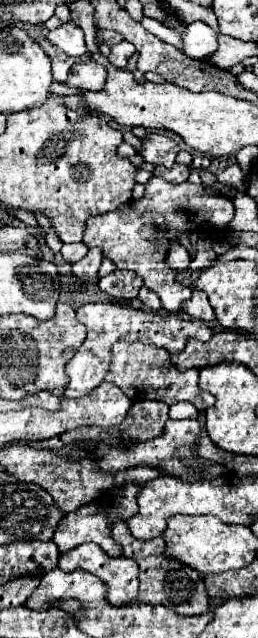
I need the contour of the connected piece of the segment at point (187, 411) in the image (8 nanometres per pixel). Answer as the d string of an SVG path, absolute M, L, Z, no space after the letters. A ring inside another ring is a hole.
M181 401L181 403L175 403L171 405L171 411L169 411L169 417L171 419L193 419L197 417L197 409L193 403L187 403L187 401Z

